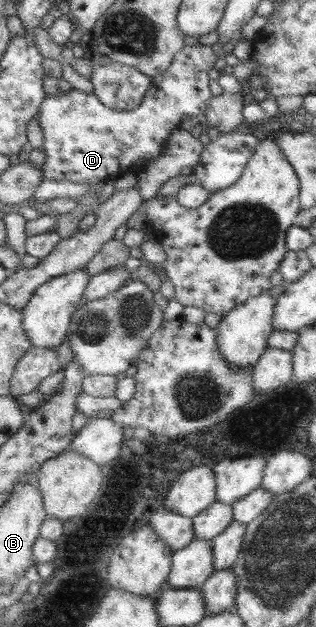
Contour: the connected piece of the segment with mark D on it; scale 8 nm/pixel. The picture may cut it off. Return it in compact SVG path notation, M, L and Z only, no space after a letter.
M211 39L191 40L183 52L179 52L166 73L154 78L154 88L146 96L146 101L135 110L115 110L107 106L95 92L87 93L73 89L57 97L48 96L39 114L40 126L45 134L46 163L43 166L46 178L54 181L89 183L103 186L105 178L117 179L128 172L143 172L166 149L172 132L179 129L186 116L199 116L210 107L215 94L211 92L211 76L215 64L221 60L217 50L211 46Z

